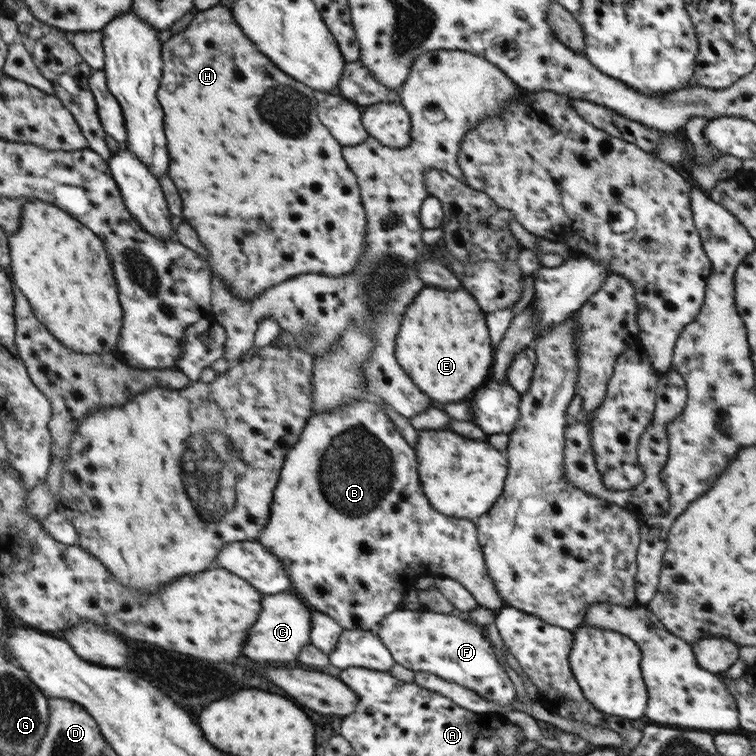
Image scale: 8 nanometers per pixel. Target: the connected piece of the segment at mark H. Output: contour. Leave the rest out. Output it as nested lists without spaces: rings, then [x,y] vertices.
[[[223,4],[212,6],[206,10],[198,10],[190,24],[182,31],[163,40],[163,77],[157,90],[157,99],[163,108],[164,130],[167,138],[167,149],[170,160],[168,176],[174,181],[183,204],[182,222],[195,228],[199,239],[209,250],[208,263],[214,275],[220,275],[233,293],[244,301],[259,297],[266,288],[283,283],[290,277],[306,273],[324,273],[337,277],[351,273],[358,264],[360,255],[366,244],[366,206],[356,175],[350,170],[340,141],[332,136],[318,117],[318,91],[310,88],[295,77],[285,73],[276,66],[270,57],[253,43],[235,20],[231,9]]]

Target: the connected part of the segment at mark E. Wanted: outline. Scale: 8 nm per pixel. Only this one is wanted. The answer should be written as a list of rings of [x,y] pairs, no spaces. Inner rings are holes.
[[[426,286],[423,290],[420,300],[408,308],[408,320],[400,332],[400,364],[432,400],[458,402],[484,384],[495,362],[484,311],[467,289],[444,292]]]

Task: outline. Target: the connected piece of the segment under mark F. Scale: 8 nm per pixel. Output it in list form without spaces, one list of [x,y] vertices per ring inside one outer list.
[[[478,604],[468,611],[465,620],[456,614],[432,612],[423,607],[419,612],[396,609],[381,622],[377,635],[390,649],[396,662],[404,668],[417,672],[429,672],[468,690],[474,690],[489,701],[499,705],[511,705],[516,698],[516,688],[498,661],[489,639],[482,635],[483,626],[494,622],[495,611]]]

